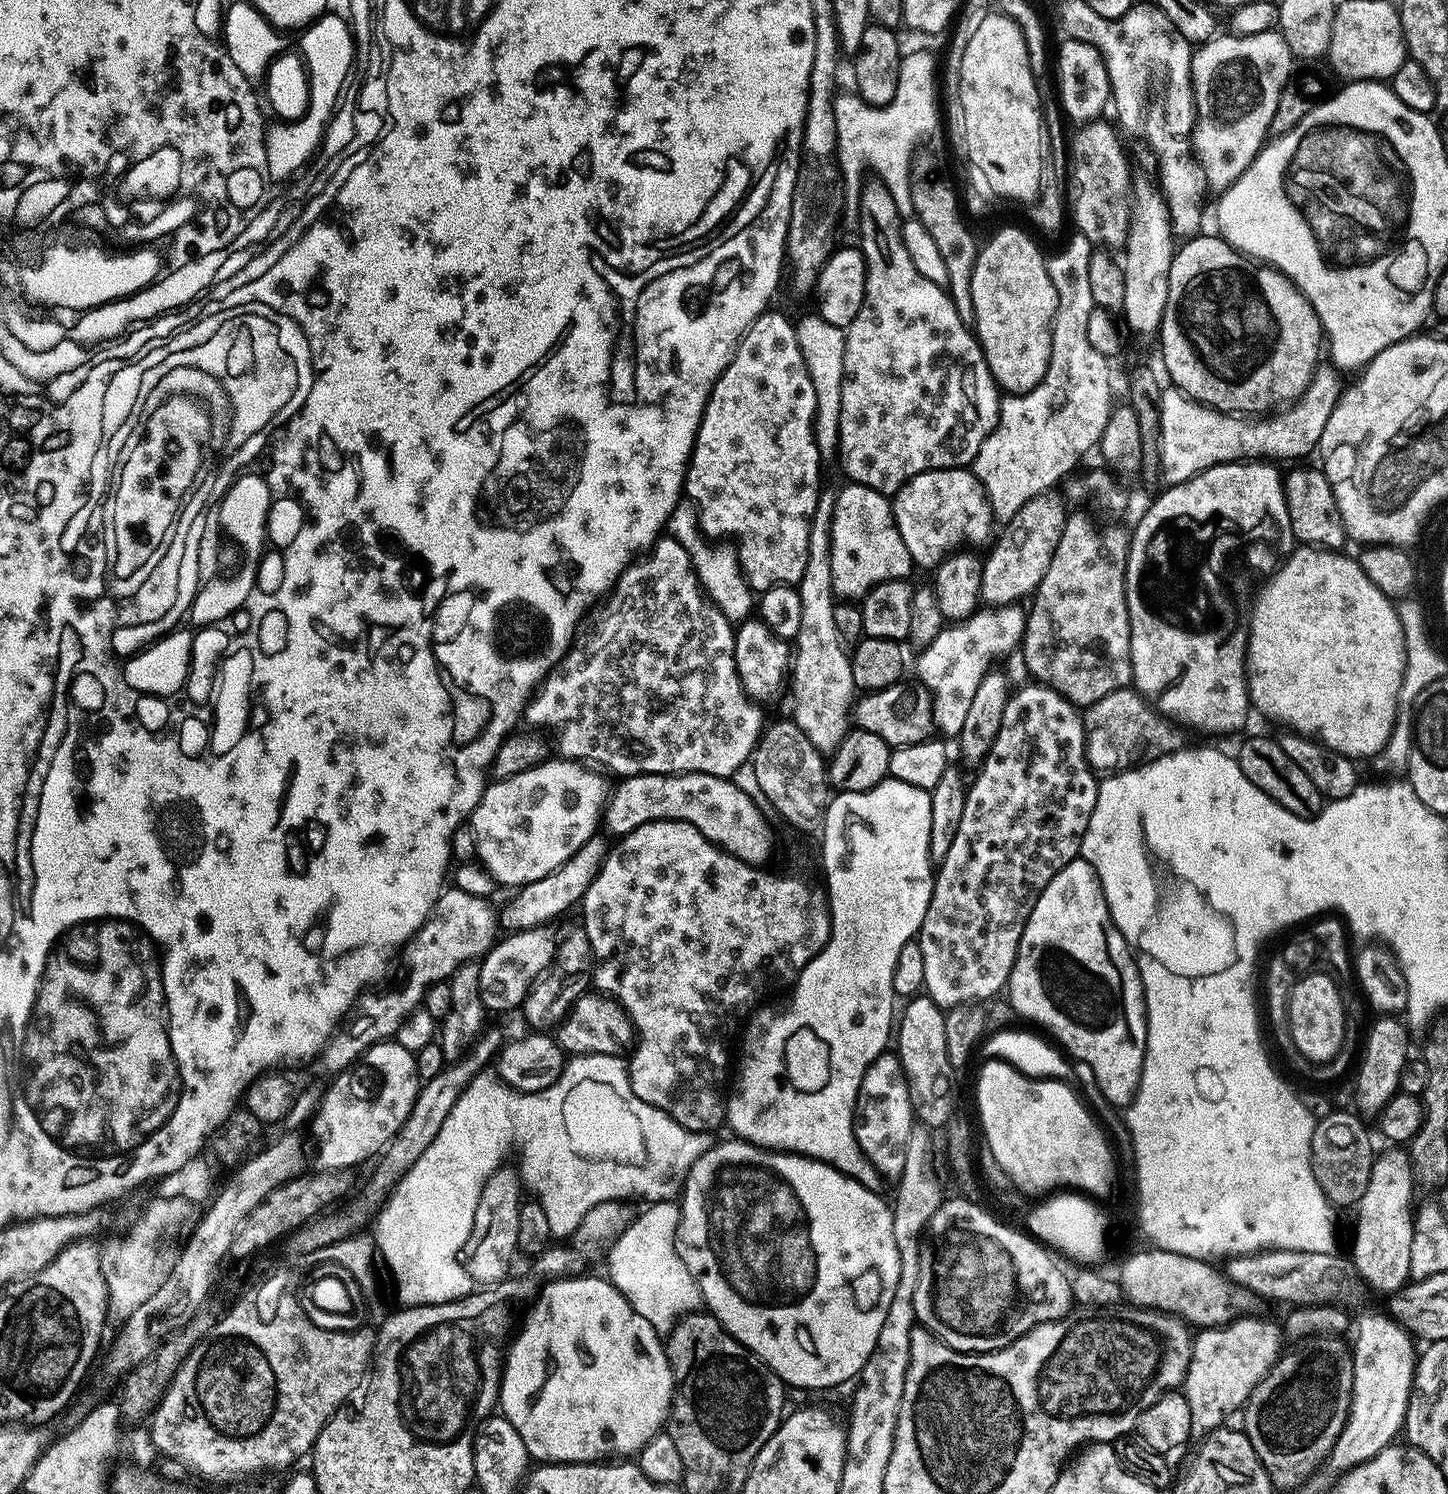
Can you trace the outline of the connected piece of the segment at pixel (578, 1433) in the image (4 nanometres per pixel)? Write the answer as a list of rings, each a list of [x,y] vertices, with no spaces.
[[[569,1275],[567,1278],[549,1279],[544,1284],[545,1288],[539,1289],[532,1313],[525,1318],[524,1325],[521,1326],[520,1333],[516,1336],[516,1341],[512,1340],[507,1345],[506,1355],[502,1360],[498,1408],[522,1438],[529,1457],[536,1462],[586,1464],[599,1461],[601,1458],[615,1457],[612,1456],[615,1452],[620,1455],[617,1456],[620,1458],[631,1457],[628,1456],[631,1452],[632,1455],[639,1453],[640,1448],[646,1446],[646,1442],[650,1442],[650,1438],[654,1438],[662,1431],[668,1418],[668,1409],[672,1406],[674,1391],[672,1365],[668,1363],[668,1353],[662,1343],[661,1333],[656,1332],[654,1326],[650,1326],[650,1322],[646,1322],[646,1318],[642,1318],[642,1314],[638,1314],[632,1309],[630,1302],[626,1302],[626,1298],[612,1285],[611,1280],[607,1278],[599,1280],[598,1277],[590,1275]]]

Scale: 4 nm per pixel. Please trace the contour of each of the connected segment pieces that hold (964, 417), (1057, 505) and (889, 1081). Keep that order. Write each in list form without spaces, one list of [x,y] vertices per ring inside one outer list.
[[[867,185],[863,189],[860,196],[859,222],[860,241],[858,241],[858,247],[864,257],[866,286],[864,287],[862,310],[858,310],[854,322],[848,324],[844,337],[846,354],[844,355],[842,402],[840,403],[838,458],[844,462],[844,472],[848,475],[847,479],[851,483],[870,486],[882,495],[891,497],[907,480],[923,472],[929,472],[931,468],[963,468],[971,465],[972,459],[975,458],[982,446],[982,442],[986,442],[989,434],[996,429],[996,423],[1000,417],[1002,392],[992,377],[992,371],[988,368],[984,351],[980,349],[980,341],[976,339],[973,329],[962,322],[952,297],[945,289],[934,286],[934,282],[922,278],[922,274],[918,274],[918,270],[914,270],[914,262],[910,262],[910,253],[906,251],[906,246],[902,246],[902,230],[900,229],[902,217],[894,200],[883,185]]]
[[[1045,494],[1031,499],[1014,519],[1005,525],[1006,530],[993,546],[989,556],[985,557],[980,598],[987,607],[1019,603],[1020,598],[1035,593],[1045,576],[1054,550],[1061,541],[1062,530],[1068,517],[1062,504],[1063,499],[1052,495],[1054,494]]]
[[[885,1050],[866,1070],[866,1074],[862,1078],[860,1093],[856,1099],[856,1114],[854,1127],[858,1138],[858,1146],[862,1146],[866,1158],[870,1158],[870,1162],[874,1162],[874,1166],[884,1177],[900,1178],[903,1174],[903,1166],[906,1164],[907,1144],[910,1142],[911,1132],[914,1129],[914,1117],[908,1083],[900,1066],[899,1056]]]

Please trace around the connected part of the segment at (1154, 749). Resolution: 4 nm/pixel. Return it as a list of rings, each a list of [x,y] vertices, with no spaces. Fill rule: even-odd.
[[[1132,686],[1114,690],[1114,694],[1106,694],[1106,698],[1098,698],[1098,702],[1087,705],[1083,718],[1088,762],[1100,774],[1124,772],[1139,761],[1140,754],[1145,751],[1149,759],[1156,759],[1178,752],[1186,744],[1185,729],[1153,707]]]

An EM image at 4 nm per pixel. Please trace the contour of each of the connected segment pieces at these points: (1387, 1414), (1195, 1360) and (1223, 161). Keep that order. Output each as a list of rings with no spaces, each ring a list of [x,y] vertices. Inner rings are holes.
[[[1368,1312],[1365,1316],[1355,1317],[1356,1344],[1352,1348],[1352,1365],[1354,1366],[1354,1382],[1352,1383],[1352,1411],[1348,1413],[1348,1421],[1338,1434],[1338,1442],[1334,1442],[1332,1453],[1328,1455],[1326,1468],[1337,1474],[1345,1474],[1352,1468],[1359,1467],[1374,1454],[1378,1454],[1401,1435],[1404,1427],[1404,1416],[1408,1412],[1408,1399],[1412,1393],[1412,1376],[1418,1363],[1418,1348],[1415,1348],[1413,1337],[1407,1328],[1392,1316],[1383,1312]]]
[[[1244,1314],[1239,1320],[1221,1324],[1218,1328],[1197,1331],[1192,1341],[1192,1357],[1182,1385],[1182,1391],[1190,1406],[1193,1433],[1214,1432],[1227,1421],[1224,1419],[1231,1412],[1239,1413],[1248,1403],[1258,1382],[1262,1382],[1265,1374],[1276,1365],[1277,1360],[1270,1360],[1270,1356],[1274,1358],[1274,1354],[1282,1354],[1282,1350],[1274,1350],[1274,1326],[1270,1328],[1268,1320],[1256,1322],[1256,1314]],[[1256,1342],[1260,1344],[1260,1358],[1256,1358]]]
[[[1279,31],[1253,36],[1217,35],[1192,53],[1192,92],[1196,95],[1195,153],[1208,174],[1208,187],[1223,190],[1254,162],[1270,136],[1278,94],[1292,77],[1294,57]]]

